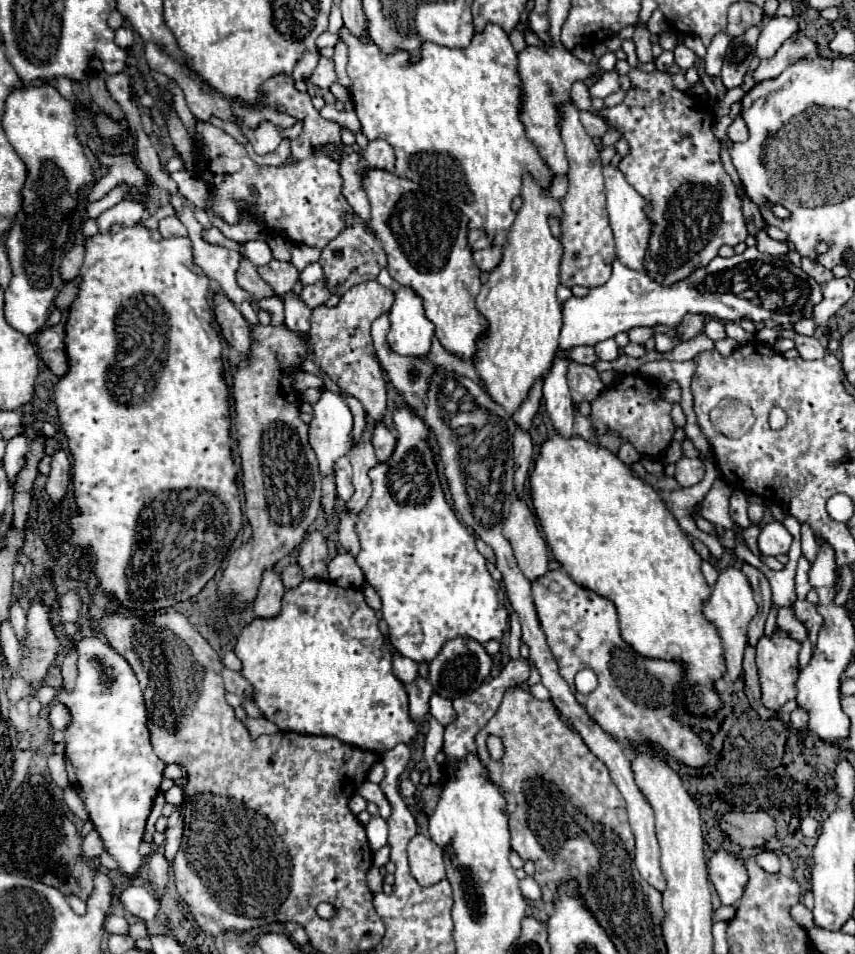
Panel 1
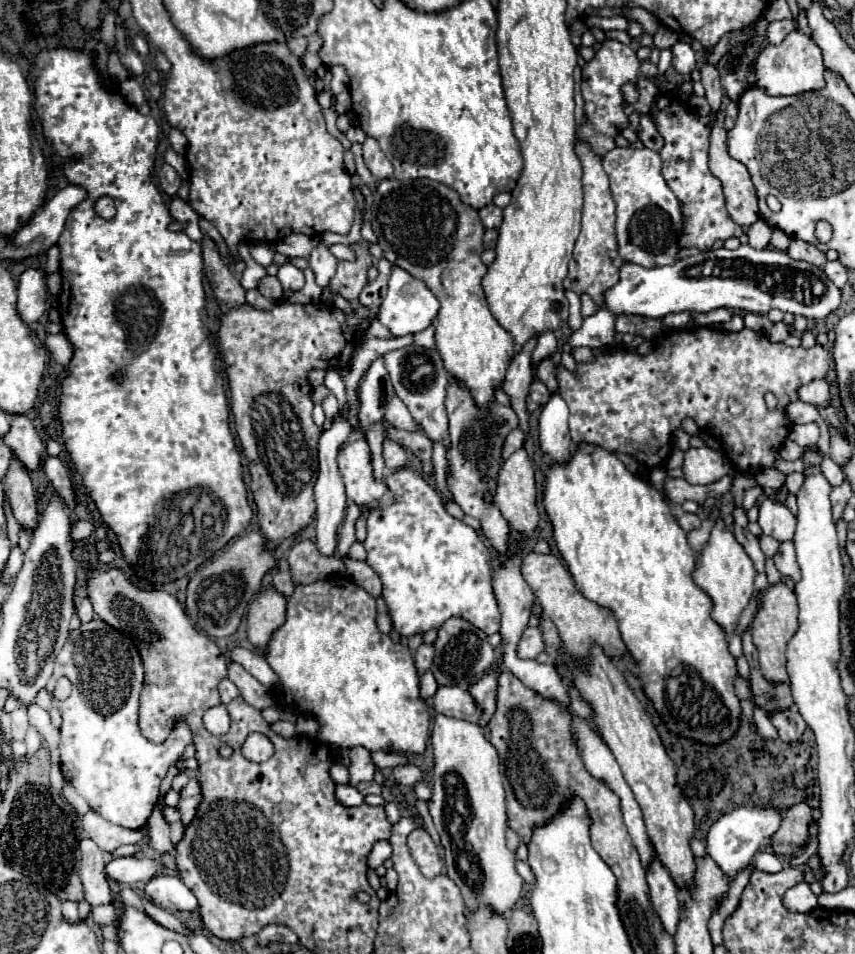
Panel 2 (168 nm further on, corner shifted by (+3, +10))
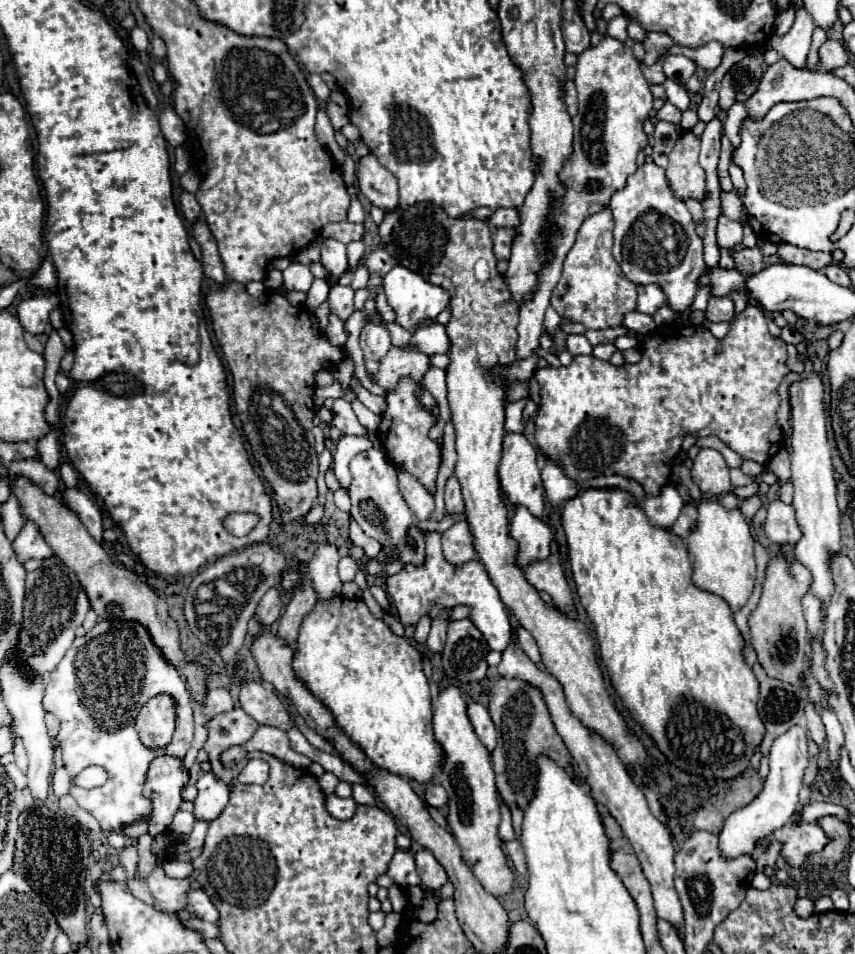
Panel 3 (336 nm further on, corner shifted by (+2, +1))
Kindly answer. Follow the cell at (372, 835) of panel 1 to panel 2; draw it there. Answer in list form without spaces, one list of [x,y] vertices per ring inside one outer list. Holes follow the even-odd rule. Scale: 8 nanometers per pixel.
[[[386,840],[374,842],[372,852],[370,852],[370,856],[368,856],[368,866],[370,866],[370,868],[380,866],[386,858],[390,858],[390,854],[392,854],[392,848],[390,848],[390,844],[388,844]]]

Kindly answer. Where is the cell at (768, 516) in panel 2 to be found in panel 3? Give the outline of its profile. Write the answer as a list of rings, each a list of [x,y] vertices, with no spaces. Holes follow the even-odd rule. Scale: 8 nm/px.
[[[773,501],[767,509],[767,519],[765,519],[765,533],[771,541],[777,545],[787,545],[787,543],[797,543],[803,533],[799,533],[799,525],[795,521],[795,509],[789,503],[783,501]]]

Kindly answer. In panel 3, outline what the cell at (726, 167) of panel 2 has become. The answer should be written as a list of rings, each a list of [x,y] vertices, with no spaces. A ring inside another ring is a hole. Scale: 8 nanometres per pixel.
[[[721,191],[721,209],[723,209],[723,215],[733,219],[733,221],[739,221],[741,219],[741,209],[743,209],[743,201],[737,197],[735,191],[731,193],[725,193]]]

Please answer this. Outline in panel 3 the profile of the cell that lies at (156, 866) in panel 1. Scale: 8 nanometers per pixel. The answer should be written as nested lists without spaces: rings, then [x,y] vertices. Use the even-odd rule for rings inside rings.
[[[155,757],[147,771],[143,795],[151,801],[149,835],[167,831],[181,805],[181,791],[189,781],[189,769],[179,757]]]

